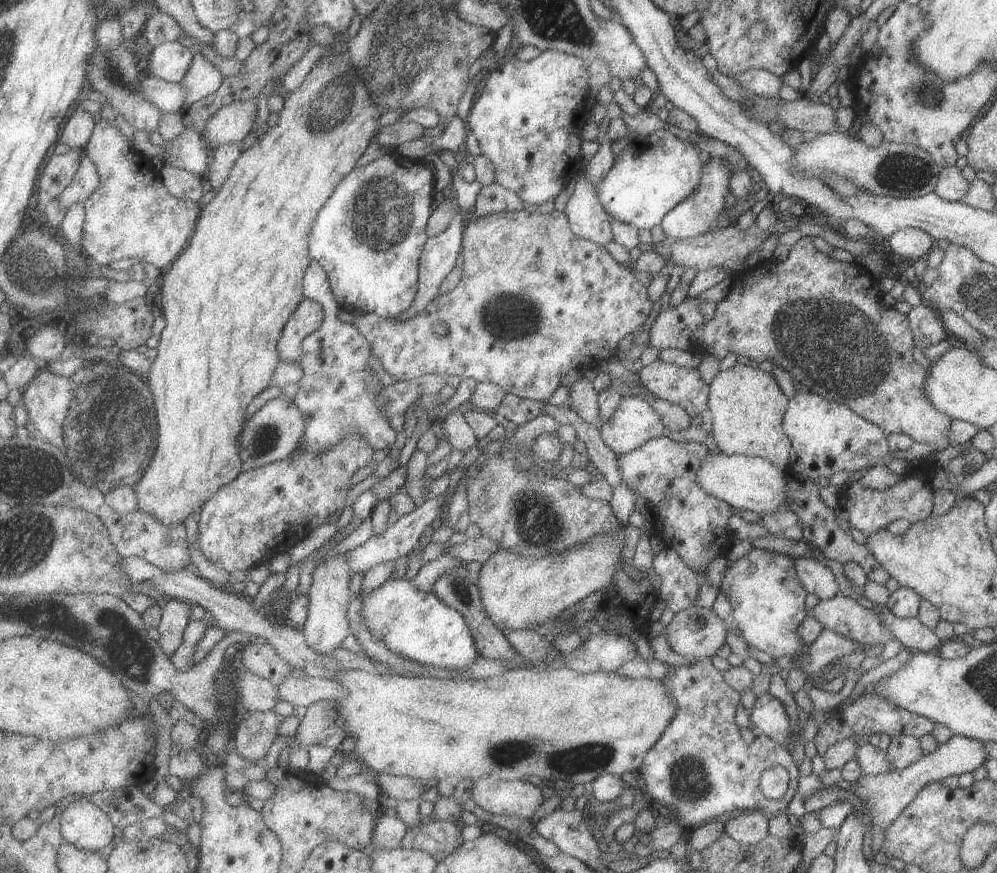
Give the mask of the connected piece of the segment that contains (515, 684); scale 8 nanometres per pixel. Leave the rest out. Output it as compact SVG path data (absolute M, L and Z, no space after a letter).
M511 668L503 675L489 679L450 679L428 678L428 677L408 677L407 675L374 674L361 670L348 670L340 672L336 684L346 686L350 690L350 696L338 706L342 708L342 714L346 718L346 730L348 736L354 737L356 747L354 754L357 759L372 770L375 774L386 773L399 777L414 777L419 780L430 780L430 778L444 778L444 780L458 781L463 778L472 778L477 781L484 777L498 777L502 780L537 780L544 779L545 783L552 785L555 789L568 787L574 784L589 785L602 774L616 774L621 776L624 772L637 773L641 763L644 762L646 753L652 748L670 720L676 716L678 706L675 700L670 700L670 694L664 688L662 679L652 678L626 678L610 672L591 672L588 674L578 674L576 670L561 668L554 672L534 672L530 669Z

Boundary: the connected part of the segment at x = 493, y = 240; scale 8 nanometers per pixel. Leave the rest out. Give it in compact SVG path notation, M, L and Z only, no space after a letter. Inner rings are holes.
M520 210L518 212L500 212L500 214L490 214L490 216L476 215L468 221L463 254L465 256L464 278L458 288L452 294L440 295L424 312L414 316L414 320L412 318L410 320L396 320L396 317L383 317L374 313L356 315L355 324L358 325L360 332L370 340L374 355L381 360L383 368L398 381L420 378L424 374L440 374L444 378L461 376L462 379L474 378L479 383L496 382L496 384L502 384L508 393L521 396L523 399L552 400L552 396L560 390L564 378L572 370L598 369L600 364L616 357L622 338L641 328L646 322L646 318L654 310L648 288L644 288L634 278L632 270L628 270L628 266L622 266L617 262L605 246L578 236L574 232L573 224L565 210L554 210L552 213L546 214L540 211L531 214L528 210ZM442 320L450 322L450 326L452 326L452 332L448 338L442 338L434 332L434 326Z

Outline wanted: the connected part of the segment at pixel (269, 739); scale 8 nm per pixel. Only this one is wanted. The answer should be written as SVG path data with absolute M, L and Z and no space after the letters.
M273 711L249 712L235 735L235 748L251 765L270 754L286 716Z

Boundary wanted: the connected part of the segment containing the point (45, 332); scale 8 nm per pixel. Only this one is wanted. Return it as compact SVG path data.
M58 323L39 329L36 334L26 339L26 344L28 344L28 350L37 359L56 363L61 360L66 346L71 343L66 342L64 324Z

